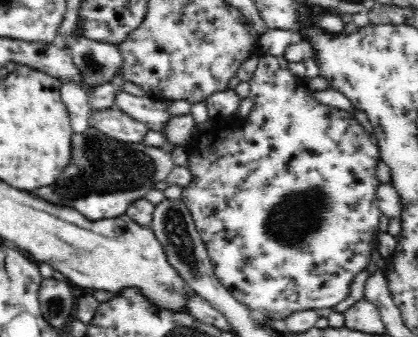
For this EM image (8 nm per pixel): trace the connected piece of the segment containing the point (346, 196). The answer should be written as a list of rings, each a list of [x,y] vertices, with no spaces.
[[[260,55],[257,68],[248,83],[248,97],[253,99],[254,106],[238,129],[227,131],[223,138],[218,136],[216,127],[209,133],[193,136],[184,146],[188,157],[186,168],[191,172],[192,180],[183,188],[180,199],[185,202],[205,243],[208,257],[214,266],[214,275],[226,290],[249,310],[259,311],[271,320],[285,320],[296,312],[333,308],[349,297],[351,284],[357,274],[367,268],[376,248],[375,235],[379,234],[379,219],[382,215],[375,195],[380,184],[376,163],[382,161],[376,138],[365,132],[365,128],[359,124],[352,111],[329,107],[317,101],[303,79],[289,69],[284,57]]]

